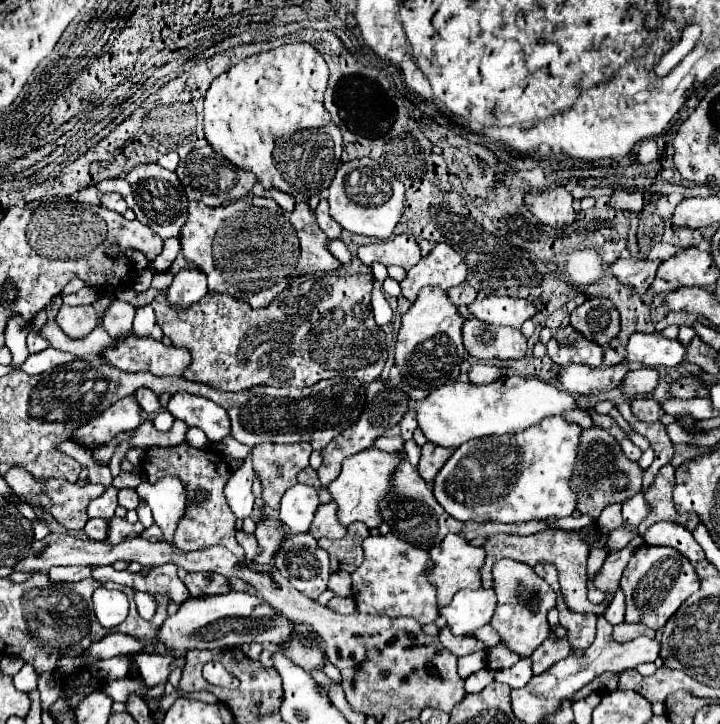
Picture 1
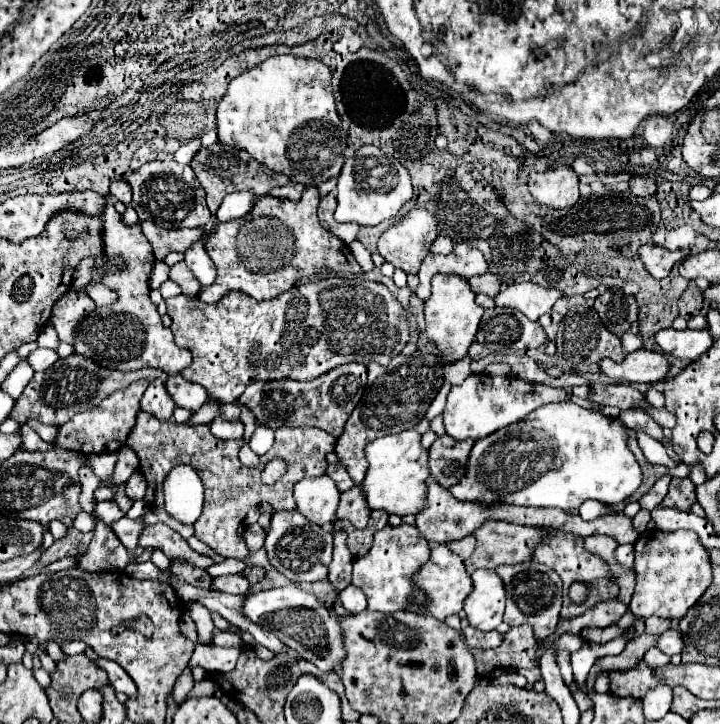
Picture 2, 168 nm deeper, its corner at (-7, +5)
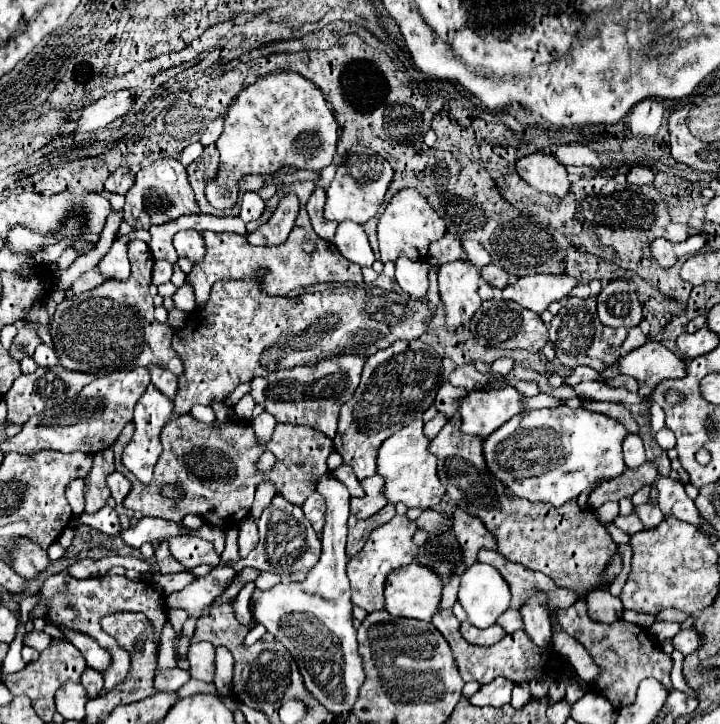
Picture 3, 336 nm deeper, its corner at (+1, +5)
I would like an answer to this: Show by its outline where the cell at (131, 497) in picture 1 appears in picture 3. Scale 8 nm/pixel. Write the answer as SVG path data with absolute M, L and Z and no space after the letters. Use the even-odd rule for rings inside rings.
M115 471L115 473L111 473L111 475L107 477L107 485L109 485L109 489L111 489L111 497L117 501L117 505L121 505L123 499L127 497L129 489L131 489L129 479L127 479L125 475L121 475L119 471Z

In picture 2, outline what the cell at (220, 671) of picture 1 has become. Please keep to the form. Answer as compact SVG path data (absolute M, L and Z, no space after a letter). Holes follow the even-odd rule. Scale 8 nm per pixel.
M197 645L197 647L195 647L195 653L193 653L188 666L191 669L199 666L205 669L205 671L229 673L229 671L235 667L235 663L237 663L237 653L239 653L239 651L241 651L241 647L237 647L237 649L223 649L223 647L207 647L207 645Z

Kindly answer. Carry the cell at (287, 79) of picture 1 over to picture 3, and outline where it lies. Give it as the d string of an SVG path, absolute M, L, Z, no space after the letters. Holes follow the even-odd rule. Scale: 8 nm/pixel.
M277 71L277 73L265 75L265 77L259 77L253 85L249 85L239 95L237 103L233 103L227 109L225 129L215 143L221 153L219 175L213 179L213 183L209 183L205 187L207 201L215 209L221 209L221 211L233 207L237 203L237 195L239 195L239 181L241 181L241 177L245 177L249 173L269 175L269 173L279 171L285 165L291 165L297 169L321 171L323 167L333 163L337 139L339 139L339 125L337 125L327 101L323 99L323 93L311 81L307 81L305 77L291 73L291 71Z

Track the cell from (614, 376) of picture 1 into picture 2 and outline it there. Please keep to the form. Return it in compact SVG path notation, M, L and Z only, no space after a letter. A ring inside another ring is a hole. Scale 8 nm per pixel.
M637 349L629 353L621 363L611 359L599 361L599 369L605 377L617 383L657 383L665 377L669 363L657 351Z

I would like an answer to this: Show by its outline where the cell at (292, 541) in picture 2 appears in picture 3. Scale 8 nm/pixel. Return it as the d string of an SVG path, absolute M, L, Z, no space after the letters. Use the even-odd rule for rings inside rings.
M277 493L269 507L259 517L259 545L241 561L241 565L277 573L283 577L283 581L289 581L291 573L311 569L319 561L319 553L321 541L313 531L311 523L305 519L301 507L285 501L285 497Z

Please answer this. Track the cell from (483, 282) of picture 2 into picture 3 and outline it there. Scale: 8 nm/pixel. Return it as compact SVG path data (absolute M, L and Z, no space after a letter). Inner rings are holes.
M485 265L481 269L481 277L493 285L493 287L499 287L499 289L505 289L507 283L509 283L509 273L503 269L503 267L497 267L497 265Z

